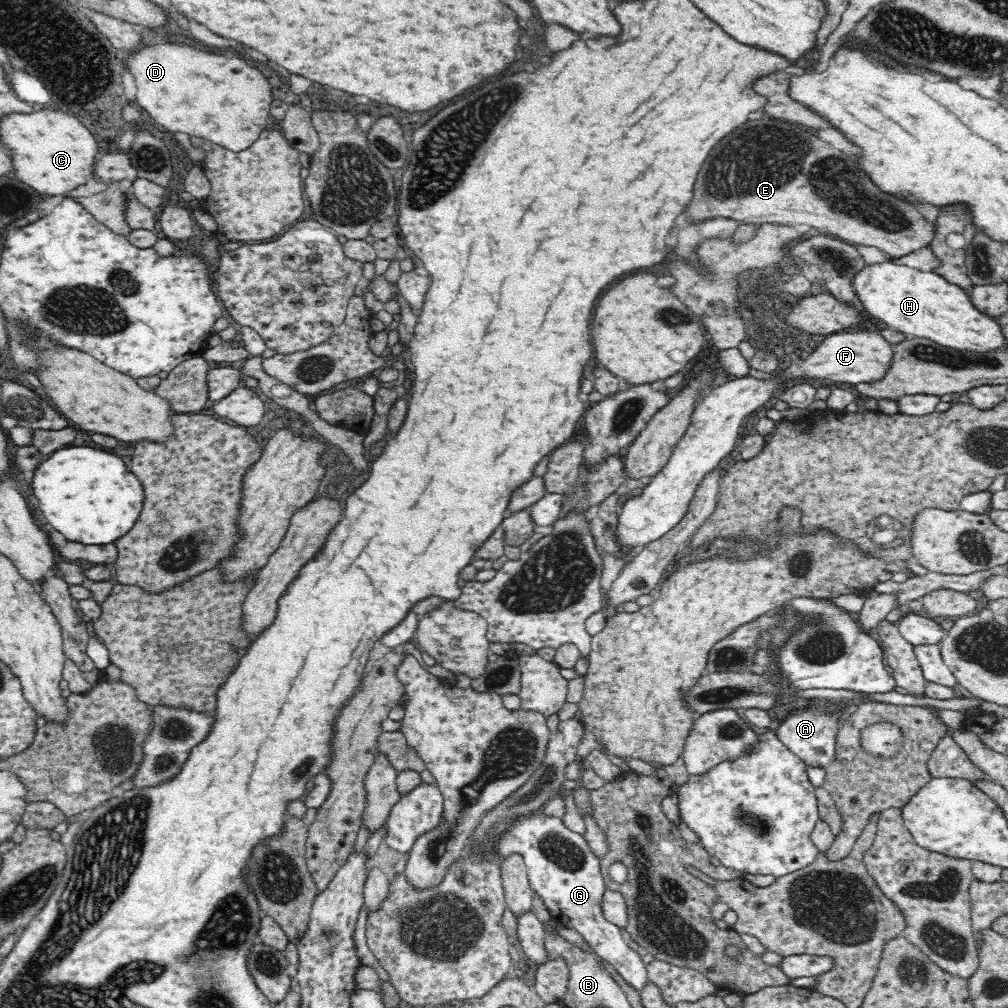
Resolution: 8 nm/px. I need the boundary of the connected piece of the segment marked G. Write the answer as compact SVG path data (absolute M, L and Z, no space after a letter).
M539 811L518 818L496 847L500 858L511 852L518 852L524 857L529 884L542 897L557 923L575 928L630 988L639 993L646 988L649 980L642 958L624 942L622 928L612 924L601 911L606 884L600 872L600 860L590 852L583 835L566 829L560 818L548 817Z

